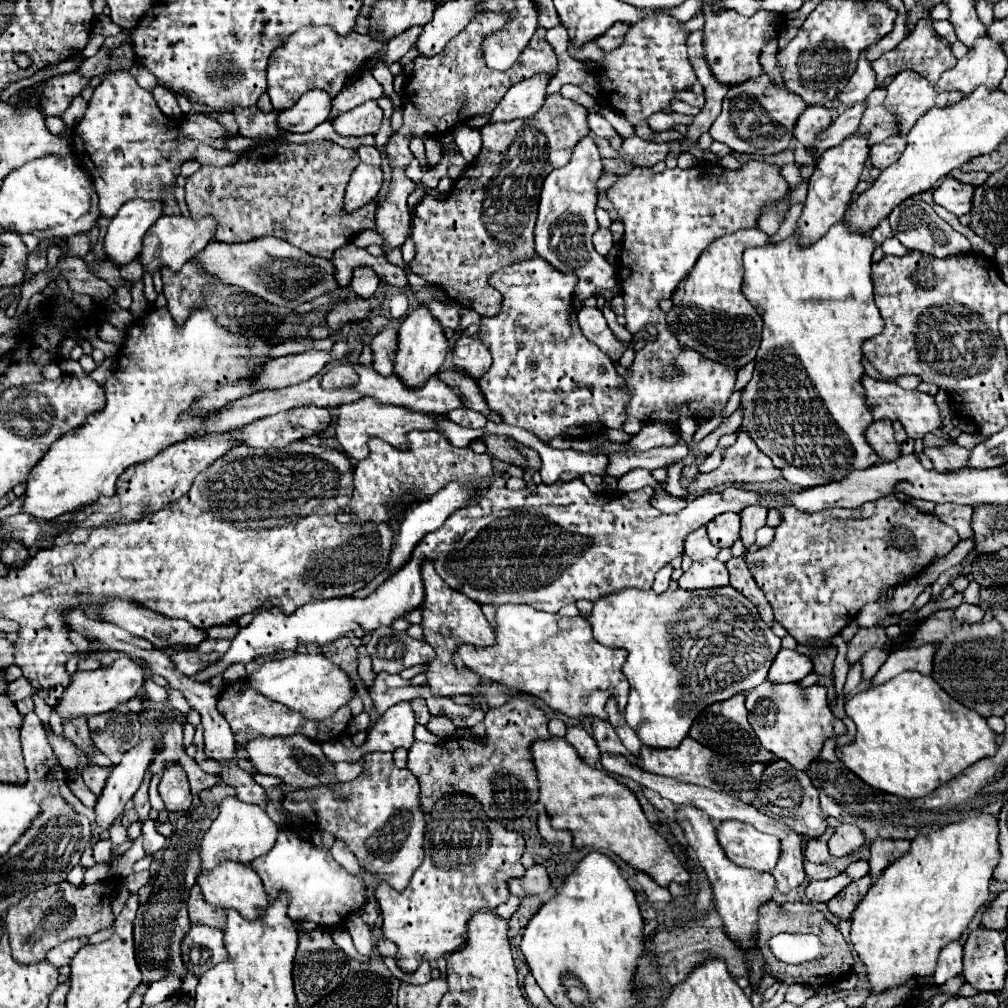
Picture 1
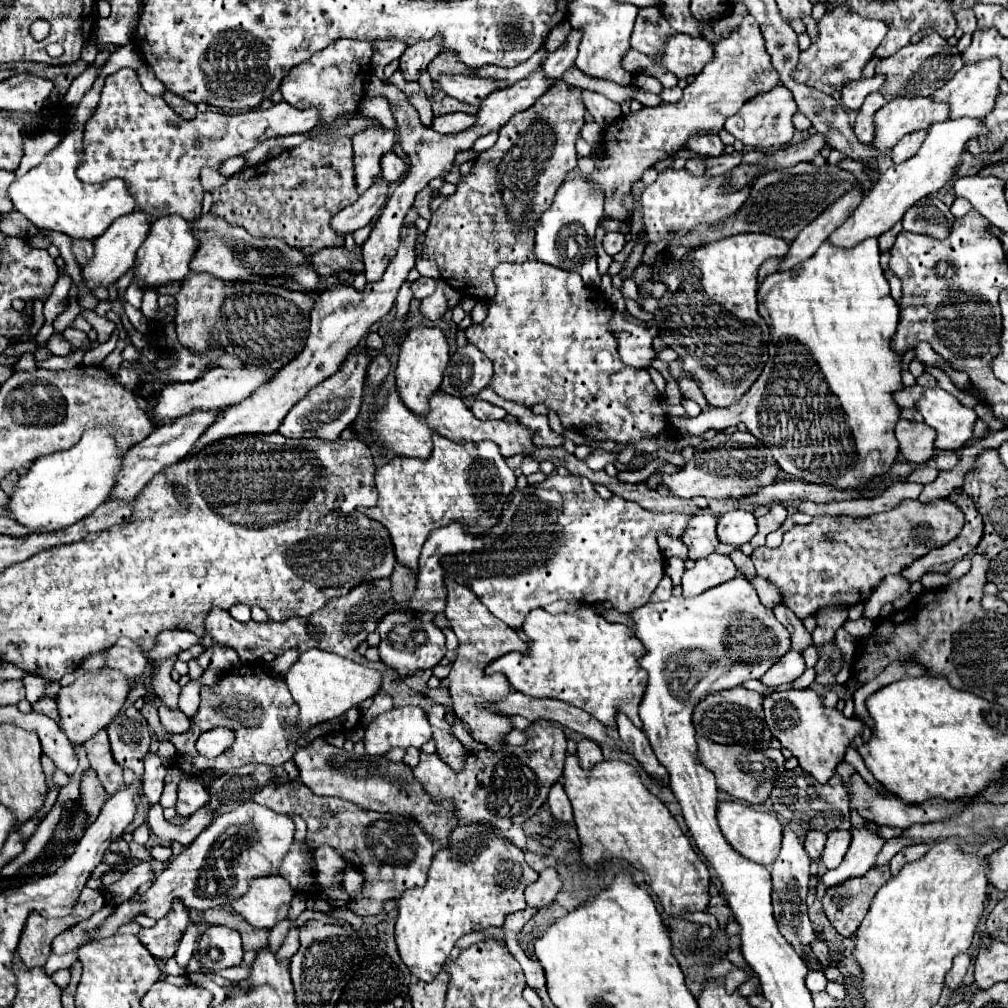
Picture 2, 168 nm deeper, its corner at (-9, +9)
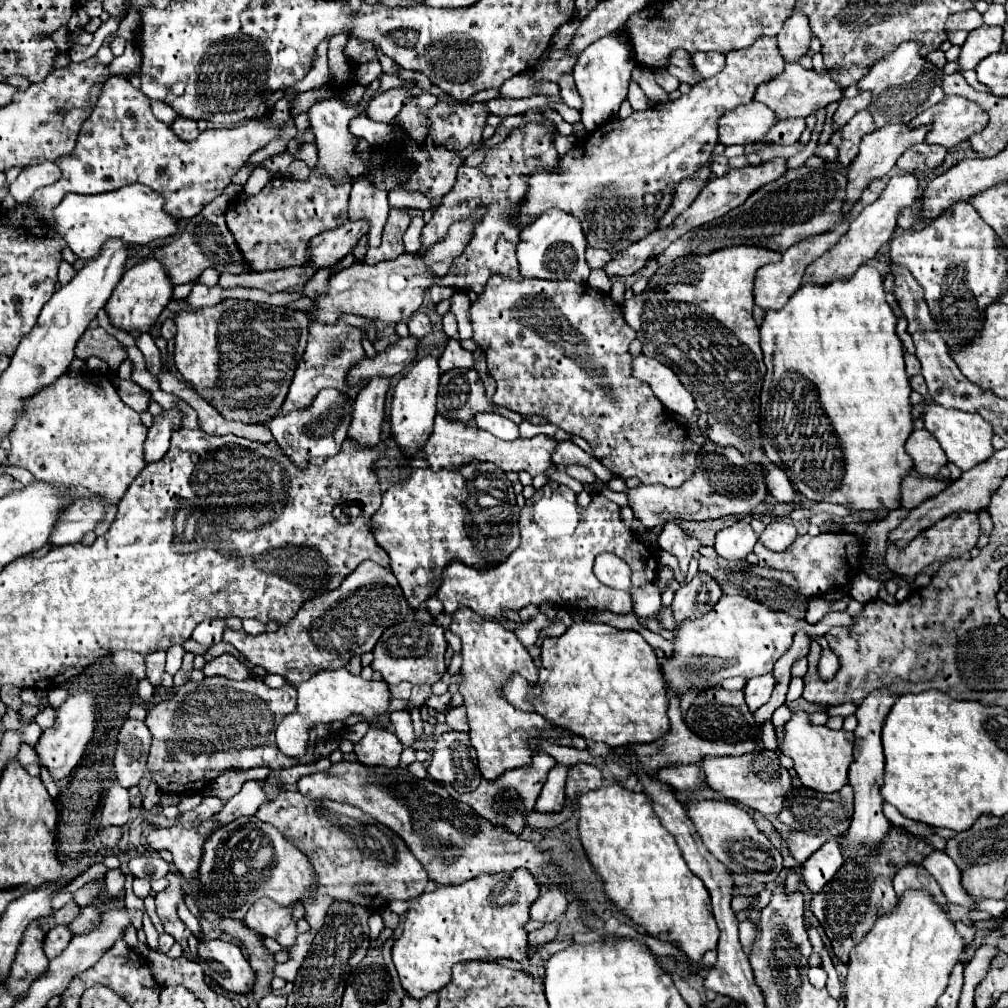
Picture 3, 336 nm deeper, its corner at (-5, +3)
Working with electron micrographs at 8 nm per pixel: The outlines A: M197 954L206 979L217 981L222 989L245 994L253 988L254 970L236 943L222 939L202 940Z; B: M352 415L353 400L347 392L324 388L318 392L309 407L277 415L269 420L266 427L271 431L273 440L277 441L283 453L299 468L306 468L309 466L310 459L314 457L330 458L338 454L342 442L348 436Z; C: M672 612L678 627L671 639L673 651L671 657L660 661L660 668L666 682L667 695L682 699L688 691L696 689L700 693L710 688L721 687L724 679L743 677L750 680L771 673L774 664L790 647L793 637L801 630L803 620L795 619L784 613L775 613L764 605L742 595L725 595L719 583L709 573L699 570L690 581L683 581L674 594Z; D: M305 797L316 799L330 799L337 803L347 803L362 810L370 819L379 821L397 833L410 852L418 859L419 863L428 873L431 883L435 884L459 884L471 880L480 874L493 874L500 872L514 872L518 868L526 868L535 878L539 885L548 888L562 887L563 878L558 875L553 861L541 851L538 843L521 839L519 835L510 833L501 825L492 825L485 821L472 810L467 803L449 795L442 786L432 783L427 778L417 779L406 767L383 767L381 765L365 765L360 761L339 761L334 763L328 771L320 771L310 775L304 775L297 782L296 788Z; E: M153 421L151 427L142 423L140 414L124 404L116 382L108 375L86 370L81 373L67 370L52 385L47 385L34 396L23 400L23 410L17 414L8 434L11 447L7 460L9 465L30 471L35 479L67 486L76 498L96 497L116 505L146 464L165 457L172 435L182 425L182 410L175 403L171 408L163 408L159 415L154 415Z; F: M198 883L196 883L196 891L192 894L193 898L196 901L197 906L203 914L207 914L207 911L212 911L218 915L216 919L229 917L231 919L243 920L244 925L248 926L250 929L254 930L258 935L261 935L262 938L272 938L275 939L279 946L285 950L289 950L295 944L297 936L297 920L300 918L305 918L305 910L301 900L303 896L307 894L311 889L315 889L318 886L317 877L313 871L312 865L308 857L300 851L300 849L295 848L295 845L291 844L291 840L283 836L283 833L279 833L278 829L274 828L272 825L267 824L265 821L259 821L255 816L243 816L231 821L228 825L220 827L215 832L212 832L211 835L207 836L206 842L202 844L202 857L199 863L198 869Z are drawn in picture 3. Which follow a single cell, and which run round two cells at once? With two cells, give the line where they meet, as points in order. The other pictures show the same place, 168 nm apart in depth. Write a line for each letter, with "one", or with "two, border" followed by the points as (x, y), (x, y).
A: one
B: one
C: two, border (722, 593), (707, 612), (687, 617), (678, 624)
D: one
E: two, border (149, 427), (143, 445), (143, 456), (147, 463)
F: two, border (300, 902), (296, 900), (284, 905), (268, 896), (261, 896), (247, 910), (243, 919)

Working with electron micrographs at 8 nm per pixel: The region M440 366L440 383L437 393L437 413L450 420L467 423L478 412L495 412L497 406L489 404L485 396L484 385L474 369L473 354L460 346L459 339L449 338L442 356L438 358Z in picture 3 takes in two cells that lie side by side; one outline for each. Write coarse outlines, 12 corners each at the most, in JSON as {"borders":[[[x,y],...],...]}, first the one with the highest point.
{"borders":[[[449,338],[438,358],[440,372],[475,365],[473,354]],[[474,367],[441,372],[437,413],[495,412]]]}

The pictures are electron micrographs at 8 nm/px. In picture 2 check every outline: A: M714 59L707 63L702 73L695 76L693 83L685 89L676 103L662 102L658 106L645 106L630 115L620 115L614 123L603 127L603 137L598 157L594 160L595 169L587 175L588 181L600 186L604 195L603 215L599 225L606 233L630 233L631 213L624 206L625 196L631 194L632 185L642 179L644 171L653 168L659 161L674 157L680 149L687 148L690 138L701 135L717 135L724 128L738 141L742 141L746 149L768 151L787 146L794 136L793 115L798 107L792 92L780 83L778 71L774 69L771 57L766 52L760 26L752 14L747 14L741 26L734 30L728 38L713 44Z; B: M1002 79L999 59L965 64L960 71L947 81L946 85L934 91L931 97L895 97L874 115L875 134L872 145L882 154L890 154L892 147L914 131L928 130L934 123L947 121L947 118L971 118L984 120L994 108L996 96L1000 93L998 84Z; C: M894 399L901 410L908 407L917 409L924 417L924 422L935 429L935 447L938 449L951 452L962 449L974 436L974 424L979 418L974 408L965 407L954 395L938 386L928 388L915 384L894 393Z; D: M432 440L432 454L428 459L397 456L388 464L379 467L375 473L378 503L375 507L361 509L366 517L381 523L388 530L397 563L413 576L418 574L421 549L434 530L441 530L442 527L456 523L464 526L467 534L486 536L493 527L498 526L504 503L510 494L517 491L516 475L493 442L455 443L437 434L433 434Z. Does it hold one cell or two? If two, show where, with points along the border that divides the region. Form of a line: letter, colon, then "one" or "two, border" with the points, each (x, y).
A: two, border (779, 83), (766, 92), (760, 92), (750, 98), (724, 122), (723, 127)
B: two, border (930, 97), (935, 101), (941, 101), (946, 104), (949, 117)
C: one
D: one

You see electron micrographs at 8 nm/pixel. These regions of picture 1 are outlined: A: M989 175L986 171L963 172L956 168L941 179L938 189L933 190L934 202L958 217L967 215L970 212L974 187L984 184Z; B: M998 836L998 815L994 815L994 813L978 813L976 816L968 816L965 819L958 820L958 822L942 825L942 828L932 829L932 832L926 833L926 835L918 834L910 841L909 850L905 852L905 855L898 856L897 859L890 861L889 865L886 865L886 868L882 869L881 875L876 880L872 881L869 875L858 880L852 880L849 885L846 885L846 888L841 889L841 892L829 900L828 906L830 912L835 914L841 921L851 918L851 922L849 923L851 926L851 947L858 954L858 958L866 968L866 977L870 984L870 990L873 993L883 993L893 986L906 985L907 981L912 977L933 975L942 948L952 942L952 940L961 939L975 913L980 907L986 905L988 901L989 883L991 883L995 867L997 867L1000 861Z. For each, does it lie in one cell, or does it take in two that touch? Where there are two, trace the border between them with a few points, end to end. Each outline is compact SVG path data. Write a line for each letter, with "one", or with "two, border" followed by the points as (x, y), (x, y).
A: two, border (950, 172), (956, 179), (969, 183), (973, 187)
B: two, border (872, 881), (852, 911), (851, 917)

